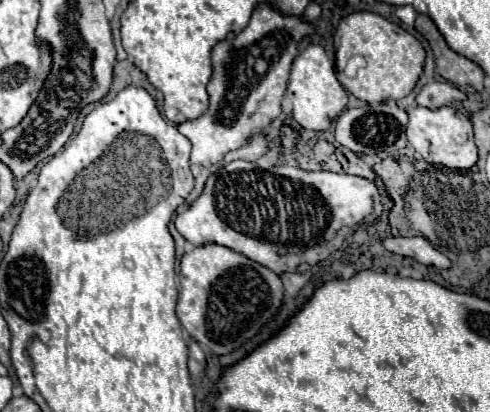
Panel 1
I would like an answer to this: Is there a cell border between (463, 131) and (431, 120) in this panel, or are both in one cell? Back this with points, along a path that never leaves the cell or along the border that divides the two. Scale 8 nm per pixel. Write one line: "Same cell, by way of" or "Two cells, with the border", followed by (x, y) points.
Same cell, by way of (449, 122)

